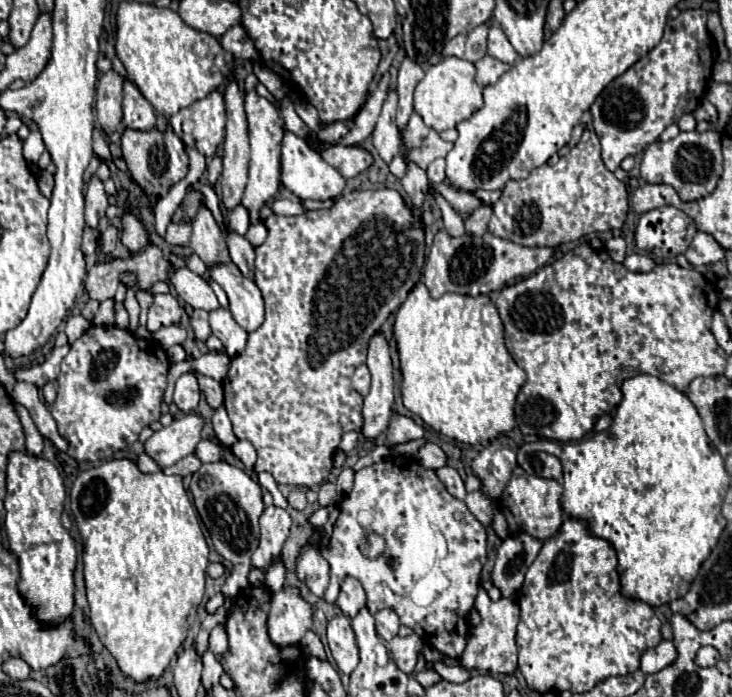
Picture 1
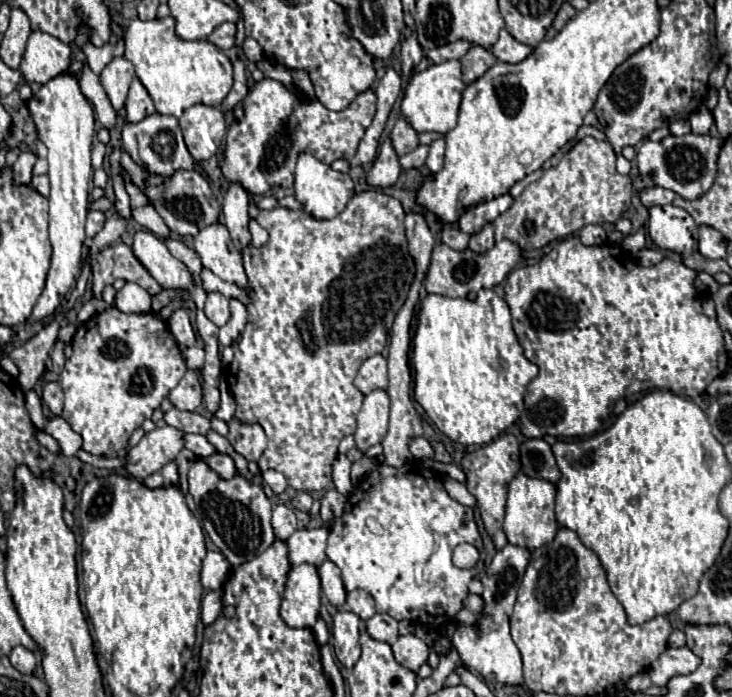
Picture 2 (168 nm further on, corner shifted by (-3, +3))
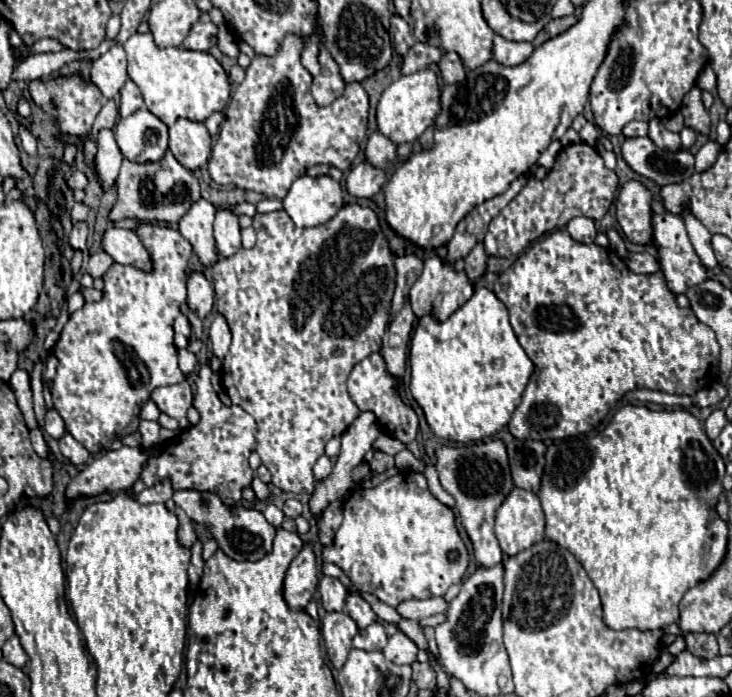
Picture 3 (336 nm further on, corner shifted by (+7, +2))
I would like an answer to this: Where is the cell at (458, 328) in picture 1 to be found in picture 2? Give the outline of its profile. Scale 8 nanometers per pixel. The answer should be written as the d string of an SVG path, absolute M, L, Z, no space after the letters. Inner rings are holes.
M482 289L474 301L428 295L420 305L412 359L416 369L414 397L446 437L462 445L486 445L520 417L526 387L538 375L538 367L524 357L522 345L512 329L508 303L494 291Z

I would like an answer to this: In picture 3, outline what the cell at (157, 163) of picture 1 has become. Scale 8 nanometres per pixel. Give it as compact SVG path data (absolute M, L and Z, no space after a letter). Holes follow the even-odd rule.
M146 108L122 118L114 136L122 156L130 162L156 162L168 152L168 128Z

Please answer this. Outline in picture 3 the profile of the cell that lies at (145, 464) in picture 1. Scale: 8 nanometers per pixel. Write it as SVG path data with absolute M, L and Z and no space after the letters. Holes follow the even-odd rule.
M160 480L160 484L154 484L152 488L146 488L142 490L136 500L142 502L142 504L152 504L152 502L166 502L170 500L174 494L172 490L172 484L168 484L168 480Z

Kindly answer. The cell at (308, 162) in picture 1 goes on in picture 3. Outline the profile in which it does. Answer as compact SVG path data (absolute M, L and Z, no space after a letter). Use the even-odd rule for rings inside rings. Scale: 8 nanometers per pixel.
M298 176L286 198L284 210L296 226L318 226L328 222L344 204L342 186L330 176Z

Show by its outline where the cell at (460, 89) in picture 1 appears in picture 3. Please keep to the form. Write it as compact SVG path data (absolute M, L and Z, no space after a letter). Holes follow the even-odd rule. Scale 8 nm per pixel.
M426 68L410 76L400 76L384 90L376 110L376 122L378 122L378 130L384 136L388 136L394 144L402 144L402 142L416 142L418 136L436 122L438 114L440 114L438 74Z

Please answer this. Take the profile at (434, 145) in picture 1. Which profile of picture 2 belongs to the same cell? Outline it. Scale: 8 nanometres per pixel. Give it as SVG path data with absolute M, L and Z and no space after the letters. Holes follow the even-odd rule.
M418 145L412 153L408 153L408 155L404 155L404 157L400 159L400 165L402 165L404 169L422 167L424 161L426 161L426 155L428 155L428 145Z

